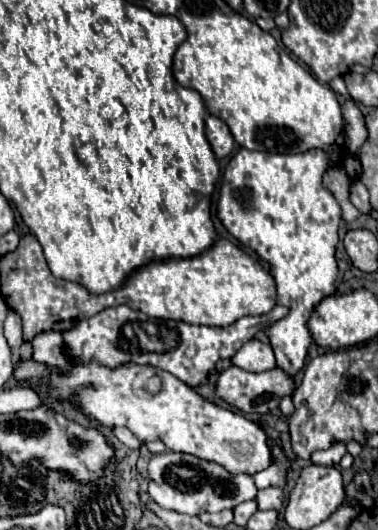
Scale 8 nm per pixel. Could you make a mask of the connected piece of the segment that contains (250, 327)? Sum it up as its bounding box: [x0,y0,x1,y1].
[63,306,287,386]

